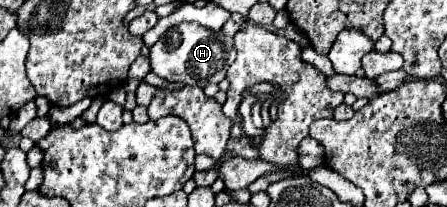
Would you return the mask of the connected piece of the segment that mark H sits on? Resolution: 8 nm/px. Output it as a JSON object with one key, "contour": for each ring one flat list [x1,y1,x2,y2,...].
{"contour":[[182,22,178,26,172,26,150,48,150,68,156,76,164,78,166,82,182,82,200,88,208,84,220,84,226,78,228,66,234,60,236,60,236,50,232,38,224,36,222,32,212,32,194,22]]}

